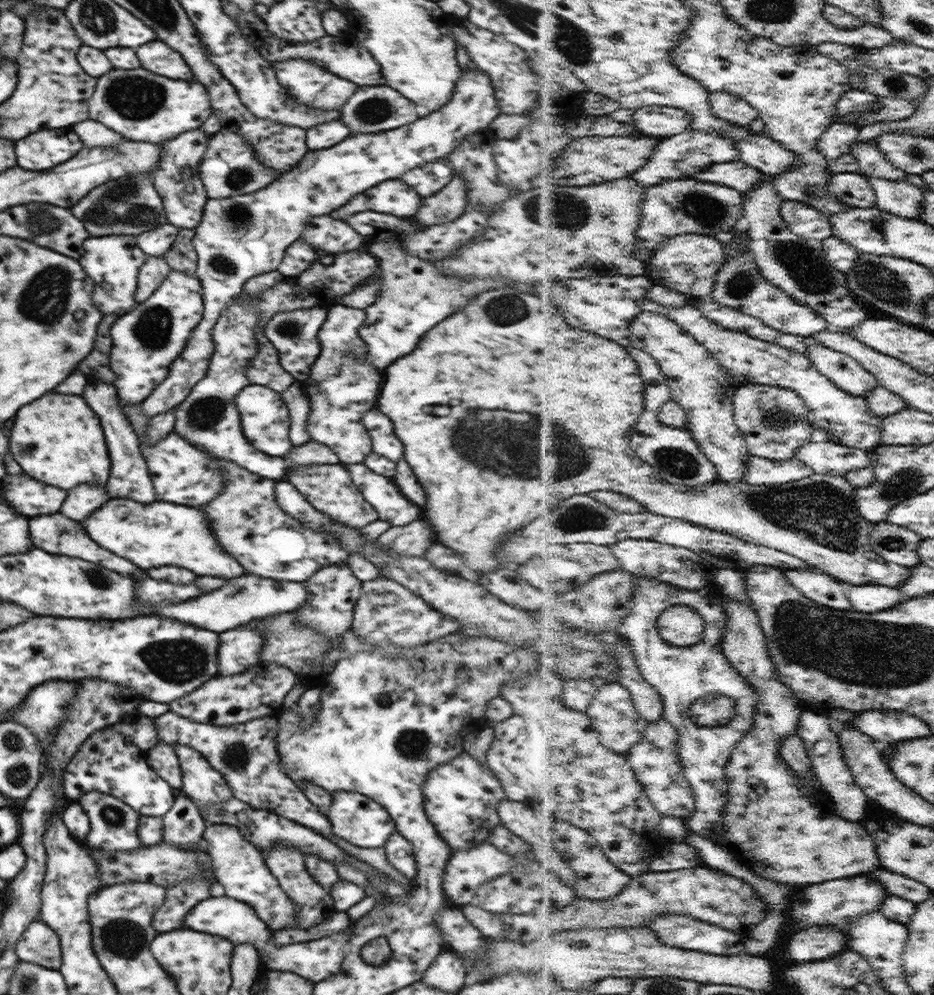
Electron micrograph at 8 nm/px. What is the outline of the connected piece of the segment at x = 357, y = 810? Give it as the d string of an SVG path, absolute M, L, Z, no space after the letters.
M334 791L332 806L325 814L332 825L334 837L342 838L348 843L360 848L380 848L388 842L390 834L395 833L395 822L388 812L374 800L359 794L359 792Z

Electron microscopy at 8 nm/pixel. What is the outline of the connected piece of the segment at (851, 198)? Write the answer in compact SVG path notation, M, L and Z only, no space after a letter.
M859 169L834 175L829 191L854 208L878 207L879 200L875 188L869 177Z

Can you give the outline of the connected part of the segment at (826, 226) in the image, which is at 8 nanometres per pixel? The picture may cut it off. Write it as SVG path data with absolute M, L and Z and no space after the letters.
M787 200L783 204L783 215L790 228L802 238L826 241L834 236L830 215L814 205Z

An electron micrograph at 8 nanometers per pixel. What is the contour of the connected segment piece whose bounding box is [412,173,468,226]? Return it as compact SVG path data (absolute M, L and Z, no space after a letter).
M454 173L452 180L439 190L438 194L424 198L412 222L422 226L432 226L456 220L468 206L466 183L461 174Z

